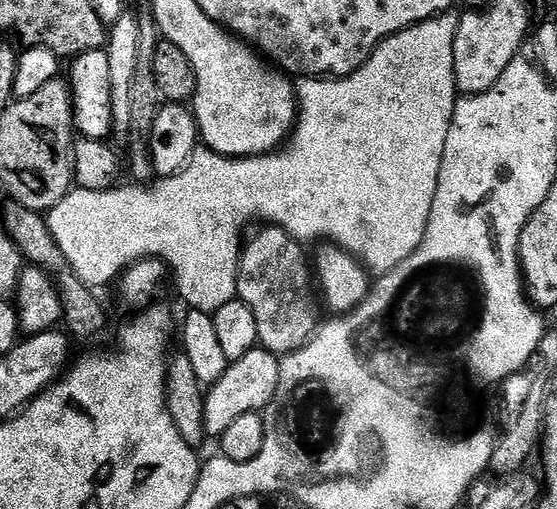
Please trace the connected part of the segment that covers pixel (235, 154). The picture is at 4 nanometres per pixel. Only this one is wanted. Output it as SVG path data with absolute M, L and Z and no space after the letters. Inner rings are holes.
M226 29L219 33L219 41L211 41L211 45L183 45L181 51L188 55L195 53L195 49L199 49L199 57L189 57L189 63L195 61L193 112L202 144L232 159L280 148L297 116L297 93L286 81L288 78L268 64L250 44ZM203 49L211 49L211 57L203 57Z

